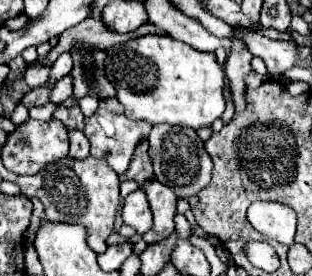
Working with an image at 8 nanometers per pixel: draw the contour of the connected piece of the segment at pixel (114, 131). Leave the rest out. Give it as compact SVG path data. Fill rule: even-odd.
M106 99L106 101L100 101L100 107L98 111L84 119L84 133L86 137L90 139L90 155L92 157L102 157L108 161L108 165L118 173L118 175L124 175L126 169L128 169L128 163L130 163L130 157L138 145L138 141L142 137L148 137L152 125L148 125L146 121L130 121L126 115L124 115L124 107L116 101L116 99Z

